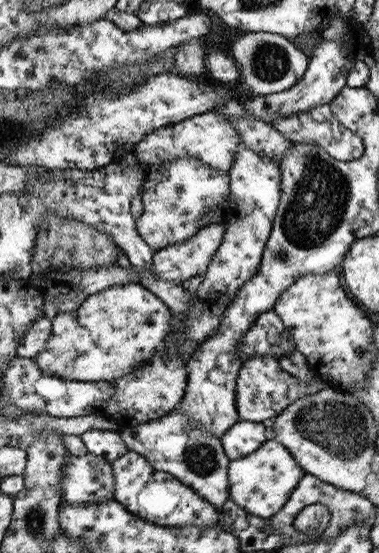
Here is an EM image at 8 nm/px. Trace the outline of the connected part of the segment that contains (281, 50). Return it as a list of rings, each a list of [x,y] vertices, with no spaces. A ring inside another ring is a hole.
[[[244,32],[236,34],[227,49],[239,66],[243,83],[257,96],[266,96],[291,89],[308,68],[309,55],[299,50],[292,39],[277,33]]]

